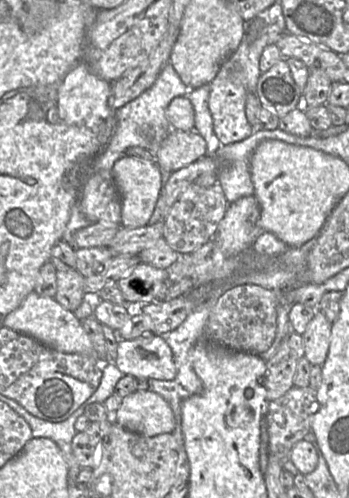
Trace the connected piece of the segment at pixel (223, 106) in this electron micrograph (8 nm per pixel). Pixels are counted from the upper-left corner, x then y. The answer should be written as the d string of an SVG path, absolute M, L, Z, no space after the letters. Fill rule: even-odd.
M266 19L266 25L263 32L252 43L246 42L243 37L243 40L240 43L239 47L224 62L215 78L209 83L210 93L209 93L208 105L213 120L213 130L217 138L219 139L220 144L225 145L238 142L254 133L254 128L249 123L245 115L245 103L247 96L252 92L256 92L257 81L261 75L259 69L259 60L264 47L267 45L267 35L266 35L267 24L268 22Z

